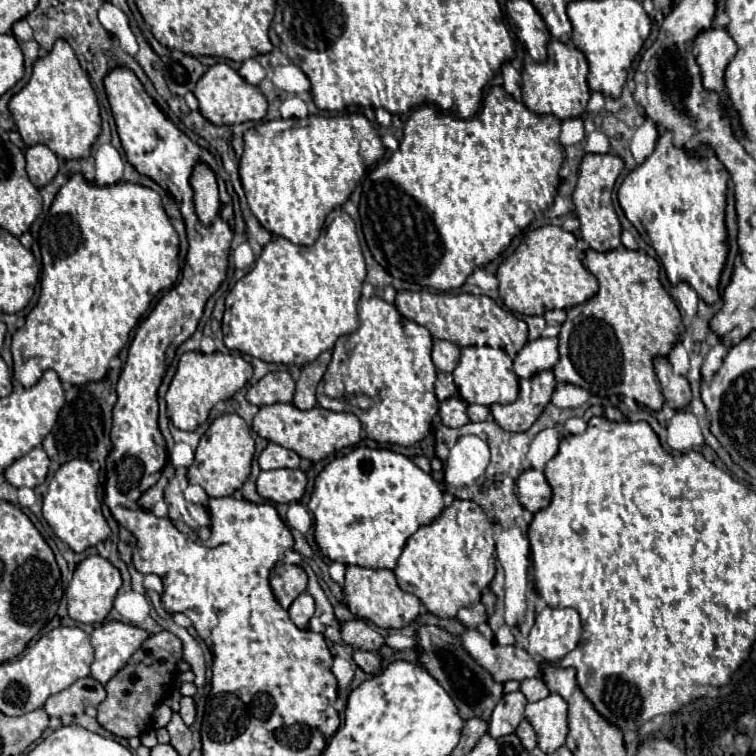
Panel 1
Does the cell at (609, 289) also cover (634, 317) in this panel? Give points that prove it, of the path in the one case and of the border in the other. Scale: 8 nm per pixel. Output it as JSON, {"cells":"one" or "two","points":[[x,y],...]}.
{"cells":"one","points":[[627,301]]}

